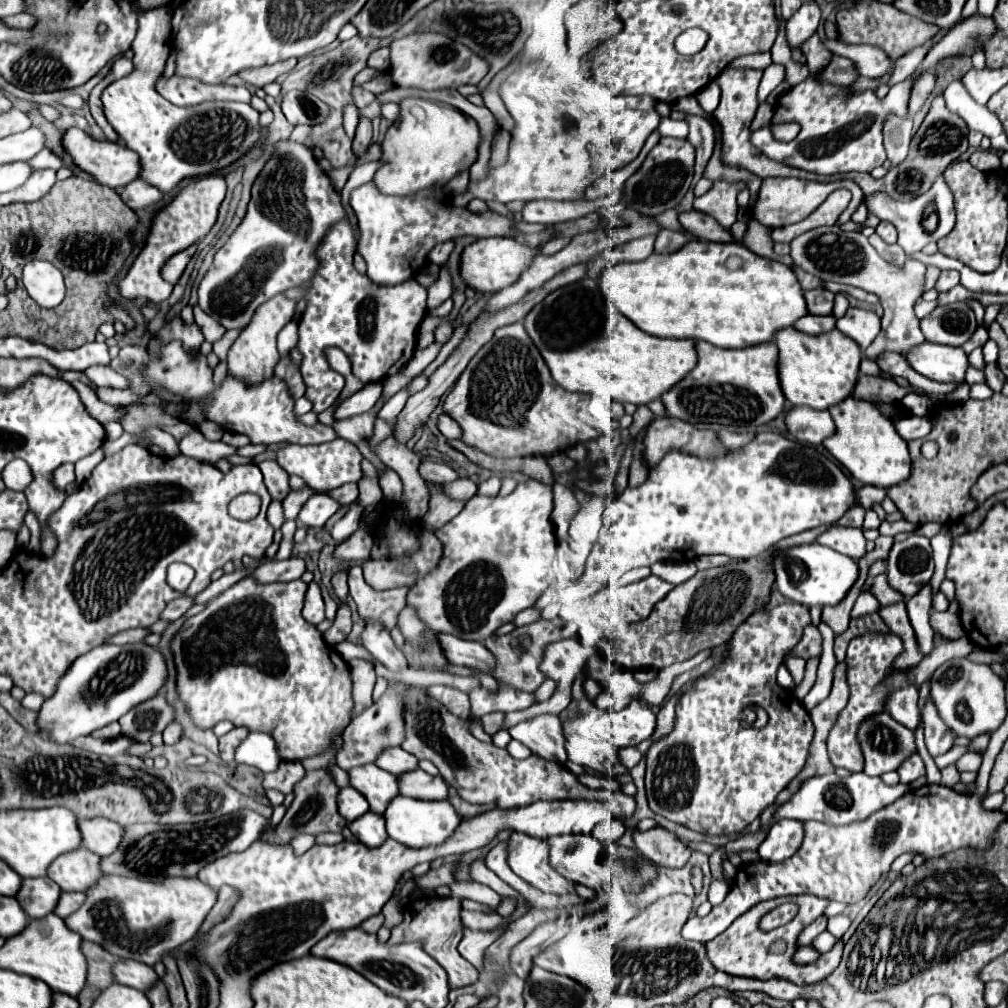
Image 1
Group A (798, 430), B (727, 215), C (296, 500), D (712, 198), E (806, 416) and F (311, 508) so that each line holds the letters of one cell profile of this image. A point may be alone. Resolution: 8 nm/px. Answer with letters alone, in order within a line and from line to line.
A E
B D
C
F

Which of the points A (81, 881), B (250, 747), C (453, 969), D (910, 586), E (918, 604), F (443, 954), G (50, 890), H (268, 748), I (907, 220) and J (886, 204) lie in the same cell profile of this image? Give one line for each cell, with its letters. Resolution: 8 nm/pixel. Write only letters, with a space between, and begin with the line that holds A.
A
B H
C F
D
E
G
I J

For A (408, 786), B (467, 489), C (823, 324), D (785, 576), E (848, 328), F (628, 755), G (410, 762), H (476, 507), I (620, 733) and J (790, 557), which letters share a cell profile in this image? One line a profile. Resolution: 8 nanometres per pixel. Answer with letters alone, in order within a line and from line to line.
A
B
C
D J
E
F
G
H
I

